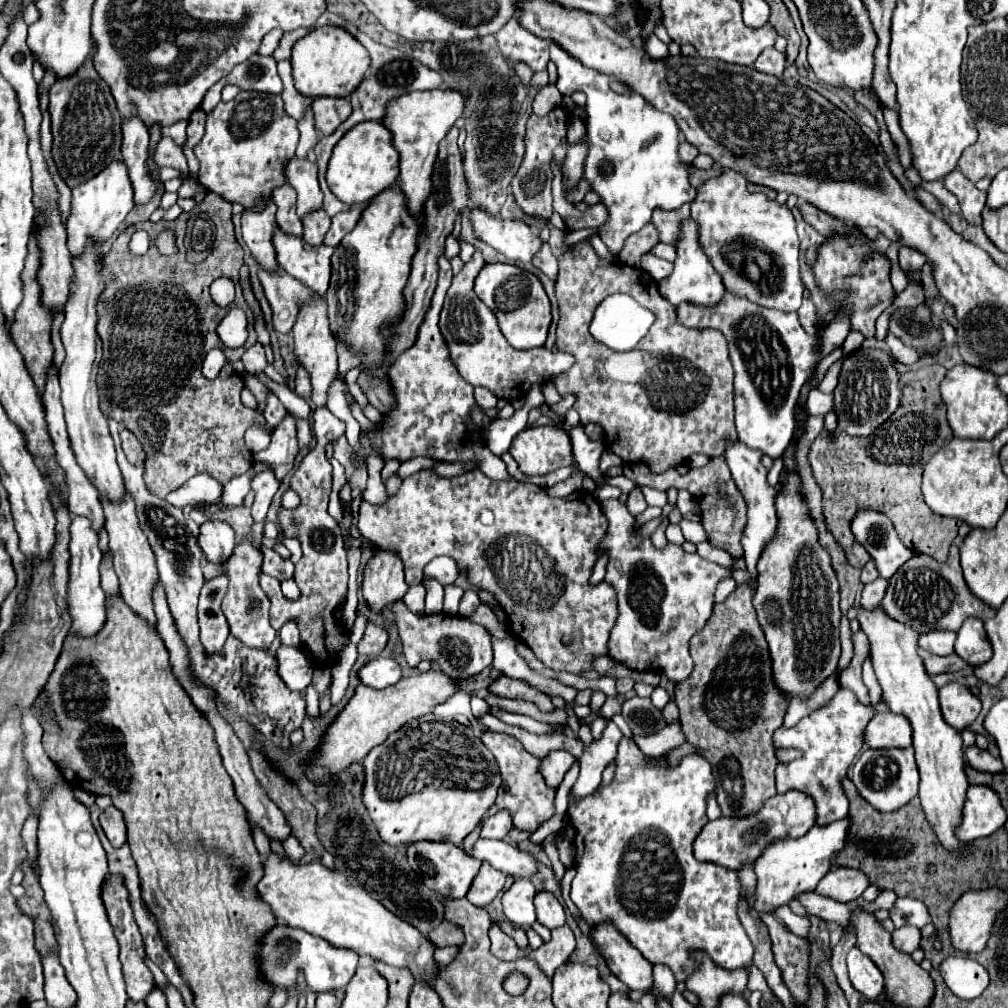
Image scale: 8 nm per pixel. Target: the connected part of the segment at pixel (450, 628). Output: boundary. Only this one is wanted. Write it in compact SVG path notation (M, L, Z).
M402 600L394 602L392 612L398 636L402 640L402 652L410 668L414 668L422 658L426 658L436 662L450 678L468 680L492 664L492 640L490 632L484 626L474 624L462 616L448 616L444 612L420 616L410 612L406 604L402 604Z

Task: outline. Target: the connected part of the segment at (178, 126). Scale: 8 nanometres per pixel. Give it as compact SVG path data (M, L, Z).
M180 120L180 122L172 124L172 126L162 128L162 134L164 136L170 136L178 146L182 146L184 140L186 140L186 126L188 126L188 122L186 120Z

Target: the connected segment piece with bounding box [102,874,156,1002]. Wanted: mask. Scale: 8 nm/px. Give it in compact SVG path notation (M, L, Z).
M108 874L104 886L102 886L102 902L104 902L104 908L106 908L106 914L108 914L108 920L114 928L114 936L118 938L120 942L120 962L122 962L122 972L124 972L124 980L126 980L126 990L128 990L128 996L134 1000L134 1002L142 1002L146 1000L146 996L154 990L154 976L152 972L148 970L146 966L146 948L144 948L144 940L138 932L138 924L132 916L132 906L130 906L130 896L128 896L128 890L124 886L124 878L122 874Z

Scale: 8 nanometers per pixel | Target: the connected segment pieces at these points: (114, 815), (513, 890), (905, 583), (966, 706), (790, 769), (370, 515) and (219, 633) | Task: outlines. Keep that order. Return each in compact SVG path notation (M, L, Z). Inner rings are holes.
M110 806L108 810L104 810L100 814L100 826L102 826L102 830L104 830L104 834L112 846L122 846L126 842L124 816L114 806Z
M528 878L516 880L510 886L510 890L502 894L502 906L504 906L506 918L524 930L536 922L534 904L532 904L534 894L536 894L536 888Z
M952 546L950 548L950 556L948 560L942 564L942 562L936 562L934 558L926 556L926 554L914 554L892 578L890 578L890 584L888 584L888 590L886 590L886 596L882 600L882 608L884 612L914 628L916 632L924 634L924 632L930 632L930 630L958 630L962 626L962 622L970 616L974 618L980 618L980 620L988 620L996 614L994 608L986 606L982 600L978 600L966 586L964 578L962 578L962 568L960 568L960 556L958 556L958 546ZM950 570L958 572L958 608L950 608L950 598L948 598L948 588L952 586L950 582Z
M950 682L944 688L940 688L940 708L944 714L944 720L962 732L962 728L968 728L978 712L980 712L980 700L962 684Z
M840 688L840 692L820 710L812 712L810 716L802 718L796 726L792 728L778 728L774 732L774 750L784 750L784 748L794 748L794 750L800 750L802 756L794 762L778 762L776 766L776 790L778 792L788 792L788 790L798 790L798 792L804 792L804 794L810 794L810 798L814 798L816 802L816 824L830 824L834 820L840 820L848 814L848 798L842 790L842 780L846 778L848 774L848 768L850 764L854 762L856 754L860 752L862 748L862 730L864 726L870 722L870 718L874 716L874 710L872 706L866 706L862 702L858 702L856 694L850 692L850 690L844 690Z
M472 470L464 476L456 476L456 478L442 478L438 474L432 472L416 472L408 478L402 480L400 490L394 496L388 496L388 500L384 504L370 504L366 500L360 502L360 512L358 512L358 530L364 538L372 538L372 542L378 542L384 548L396 550L398 556L404 562L404 572L406 572L406 584L420 584L422 582L422 570L424 566L436 558L436 556L452 556L456 558L460 570L468 568L468 580L474 586L480 586L488 592L494 594L494 598L500 602L500 606L504 608L504 612L508 614L508 628L512 632L512 636L520 642L524 642L528 648L534 650L534 654L544 662L544 666L552 668L552 670L566 670L572 674L580 674L582 670L590 670L590 662L594 656L606 654L606 642L610 636L610 630L614 628L614 622L618 618L617 597L616 592L610 584L598 584L592 586L590 584L590 576L592 576L592 568L598 560L598 544L602 540L602 536L606 536L606 526L608 520L602 514L602 508L588 508L588 492L580 490L570 494L568 498L548 498L546 490L534 484L520 484L520 482L496 482L492 478L486 478L486 474L482 474L480 470Z
M218 574L202 586L200 604L198 604L198 618L200 618L200 640L208 654L220 652L226 638L230 636L228 622L222 614L222 598L228 590L226 574Z

